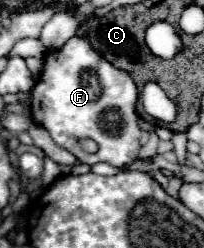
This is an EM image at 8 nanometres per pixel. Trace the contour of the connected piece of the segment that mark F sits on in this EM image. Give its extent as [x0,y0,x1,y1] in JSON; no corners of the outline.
[31,37,141,169]

